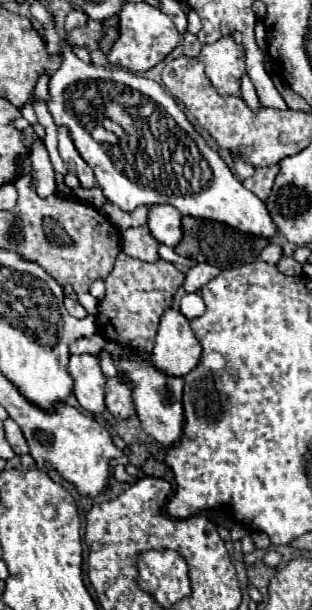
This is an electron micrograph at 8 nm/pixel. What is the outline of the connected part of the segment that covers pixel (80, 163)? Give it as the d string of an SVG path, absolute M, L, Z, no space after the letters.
M60 127L60 141L58 141L58 151L60 151L60 157L66 165L66 169L70 173L74 173L82 187L94 187L96 185L96 179L94 179L94 171L90 169L90 165L80 157L80 153L76 151L70 135L68 135L68 129L66 127Z

